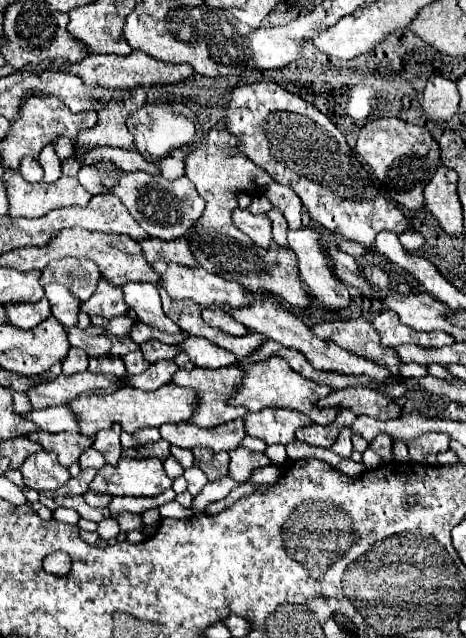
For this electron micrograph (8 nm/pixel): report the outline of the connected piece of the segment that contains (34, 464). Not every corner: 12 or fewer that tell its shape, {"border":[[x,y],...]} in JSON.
{"border":[[54,451],[30,455],[20,467],[24,485],[54,491],[70,479]]}

